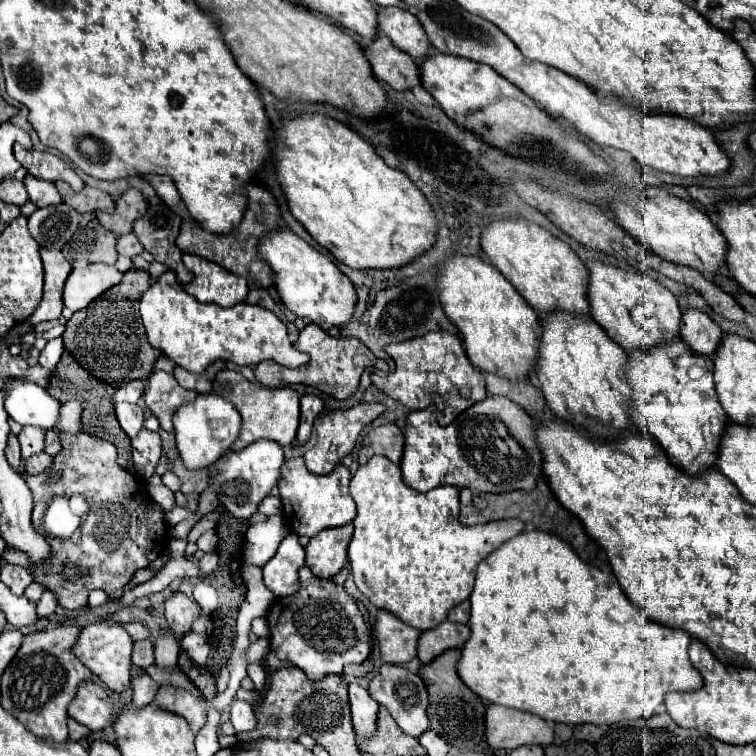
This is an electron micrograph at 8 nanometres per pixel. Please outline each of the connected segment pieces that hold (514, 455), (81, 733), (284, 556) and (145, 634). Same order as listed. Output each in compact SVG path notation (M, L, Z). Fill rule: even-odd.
M489 396L473 404L449 426L439 426L429 410L411 412L405 426L405 452L401 460L403 480L419 492L443 484L469 488L473 494L533 490L537 478L543 474L541 450L535 440L533 424L533 418L505 396Z
M69 718L69 740L81 740L81 738L87 738L89 736L89 730L85 726L81 726L77 720Z
M289 534L277 550L277 554L263 566L265 586L275 596L291 596L299 590L299 568L305 564L305 550L299 544L297 534Z
M128 623L126 625L124 624L124 626L134 641L149 639L151 636L149 627L142 623ZM133 627L135 627L135 629L133 629Z

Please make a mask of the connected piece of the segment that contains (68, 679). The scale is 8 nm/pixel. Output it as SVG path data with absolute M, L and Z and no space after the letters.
M57 626L43 632L27 634L19 652L1 678L1 706L27 726L35 736L51 736L55 742L67 740L67 706L77 686L91 680L91 670L83 666L71 652L79 636L75 626Z

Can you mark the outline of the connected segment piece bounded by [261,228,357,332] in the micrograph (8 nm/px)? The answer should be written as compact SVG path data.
M289 228L277 230L273 238L261 242L261 258L277 270L277 292L283 304L299 318L307 318L309 322L321 326L325 332L331 328L345 326L355 310L357 292L353 282L321 252L311 248L305 240L293 234Z

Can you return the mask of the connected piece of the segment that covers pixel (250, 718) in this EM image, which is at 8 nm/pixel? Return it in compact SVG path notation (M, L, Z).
M235 700L233 706L231 706L231 716L229 716L229 722L233 724L233 728L237 732L247 732L247 730L253 730L257 720L255 720L255 712L253 712L253 706L249 702L243 702L243 700Z

